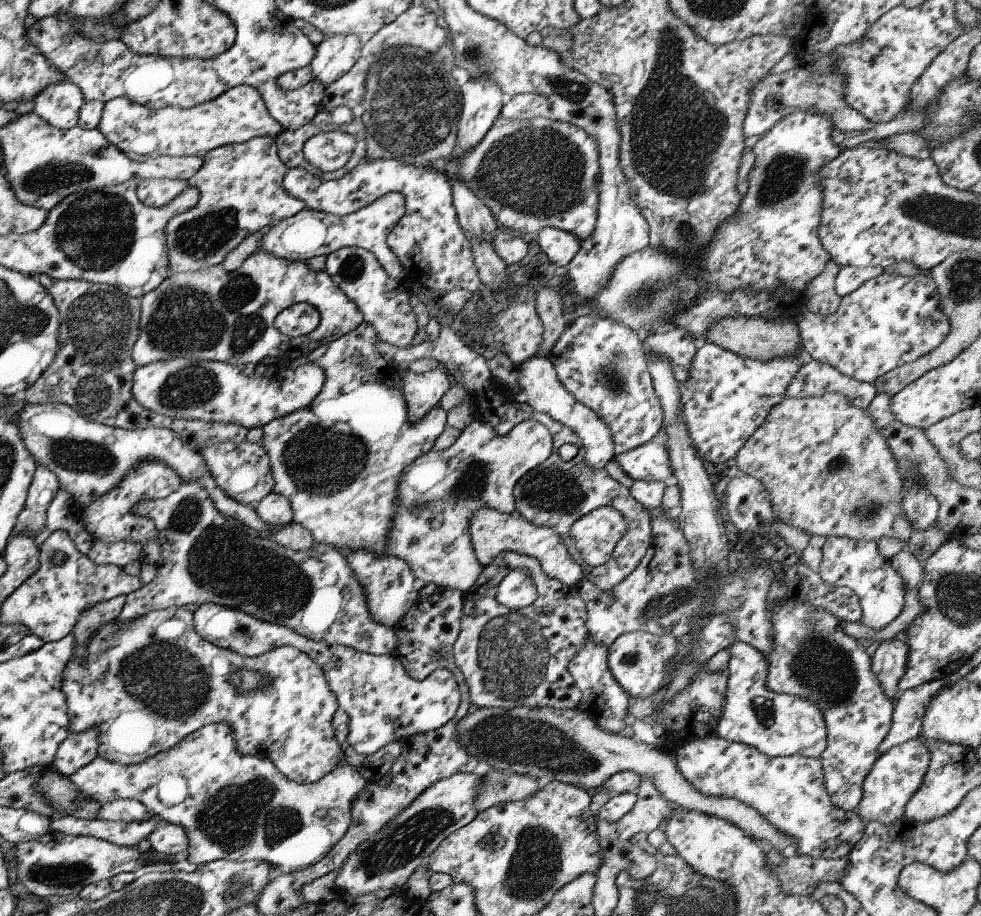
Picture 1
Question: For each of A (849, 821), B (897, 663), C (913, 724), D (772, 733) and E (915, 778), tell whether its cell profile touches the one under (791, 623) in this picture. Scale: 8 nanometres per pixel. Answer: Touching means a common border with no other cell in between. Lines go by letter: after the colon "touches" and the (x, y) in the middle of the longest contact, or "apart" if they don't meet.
A: touches (826, 790)
B: touches (877, 681)
C: touches (887, 730)
D: touches (800, 697)
E: touches (862, 781)

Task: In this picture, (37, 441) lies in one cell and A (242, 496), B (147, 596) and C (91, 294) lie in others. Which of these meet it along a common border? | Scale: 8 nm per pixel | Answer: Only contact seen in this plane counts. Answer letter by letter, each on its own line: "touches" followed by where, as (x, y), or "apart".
A: touches (217, 485)
B: touches (208, 496)
C: touches (114, 426)

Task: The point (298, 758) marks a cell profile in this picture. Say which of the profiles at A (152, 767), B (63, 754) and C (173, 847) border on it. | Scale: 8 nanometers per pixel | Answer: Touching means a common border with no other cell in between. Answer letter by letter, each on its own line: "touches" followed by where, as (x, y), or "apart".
A: touches (180, 740)
B: touches (88, 729)
C: apart

